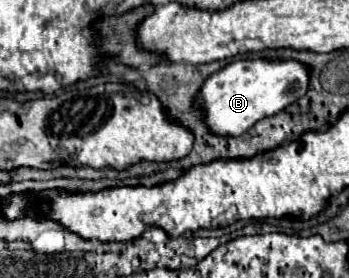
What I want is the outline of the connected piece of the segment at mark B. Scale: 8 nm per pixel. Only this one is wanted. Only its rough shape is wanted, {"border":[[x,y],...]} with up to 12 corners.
{"border":[[239,59],[197,101],[217,135],[241,135],[309,89],[309,65]]}

